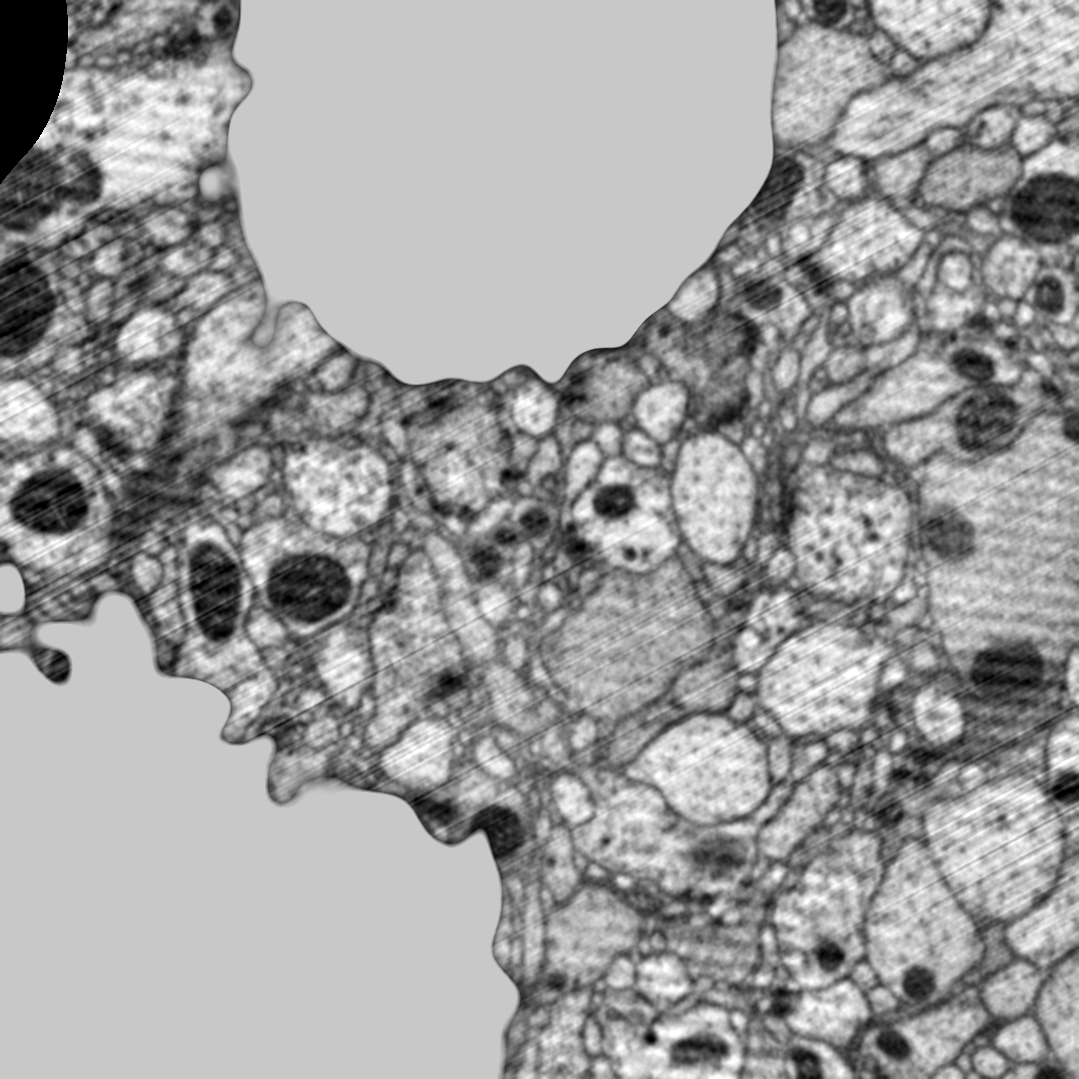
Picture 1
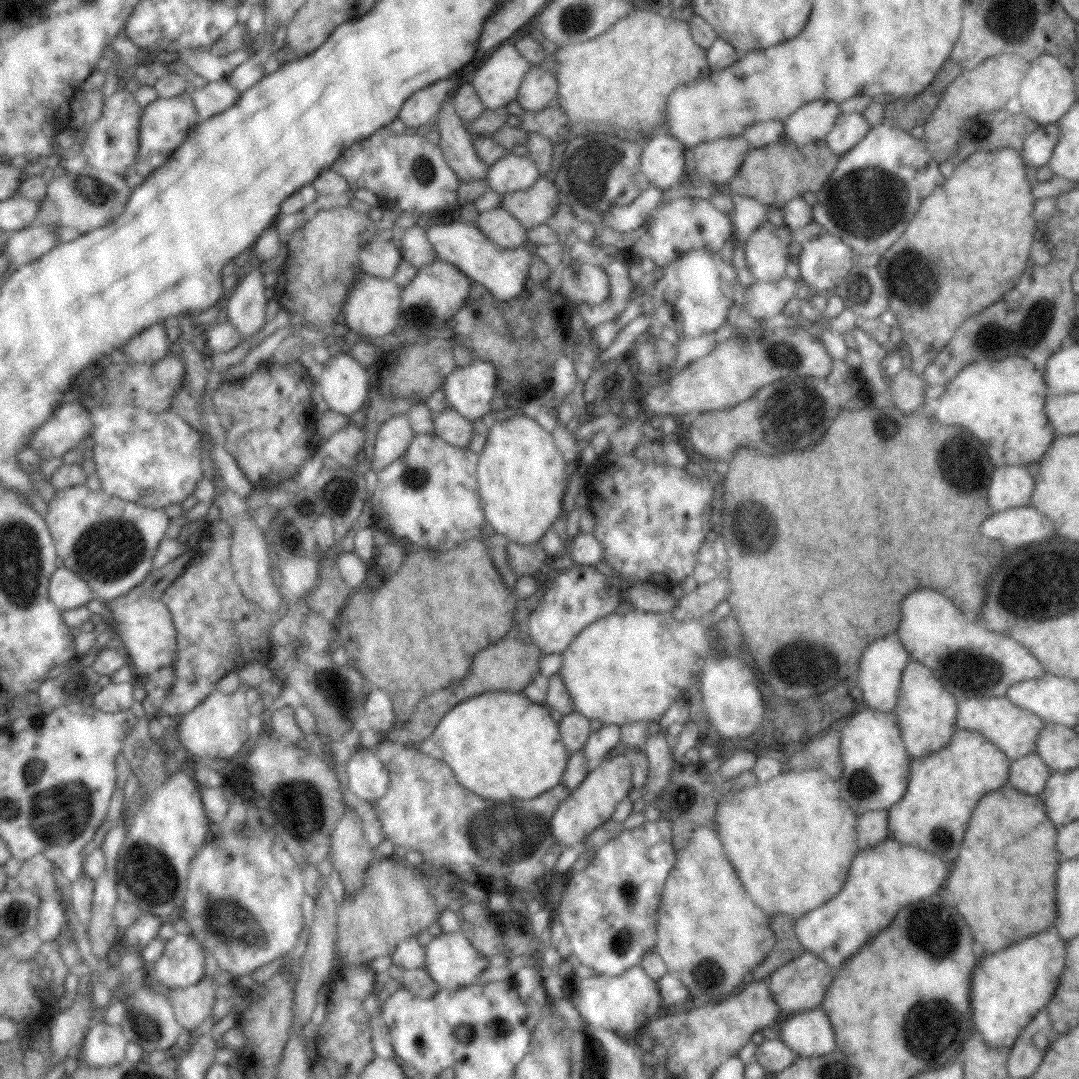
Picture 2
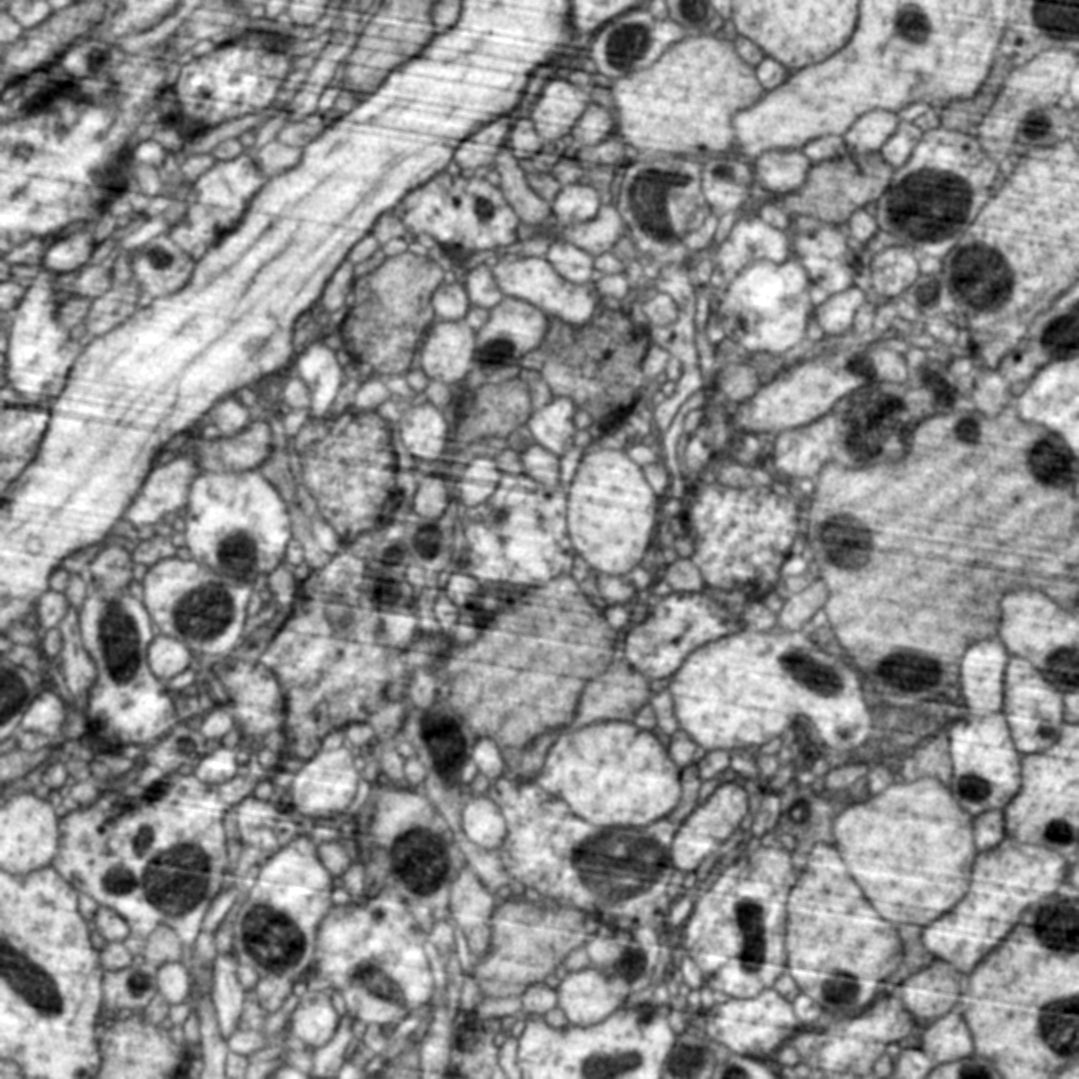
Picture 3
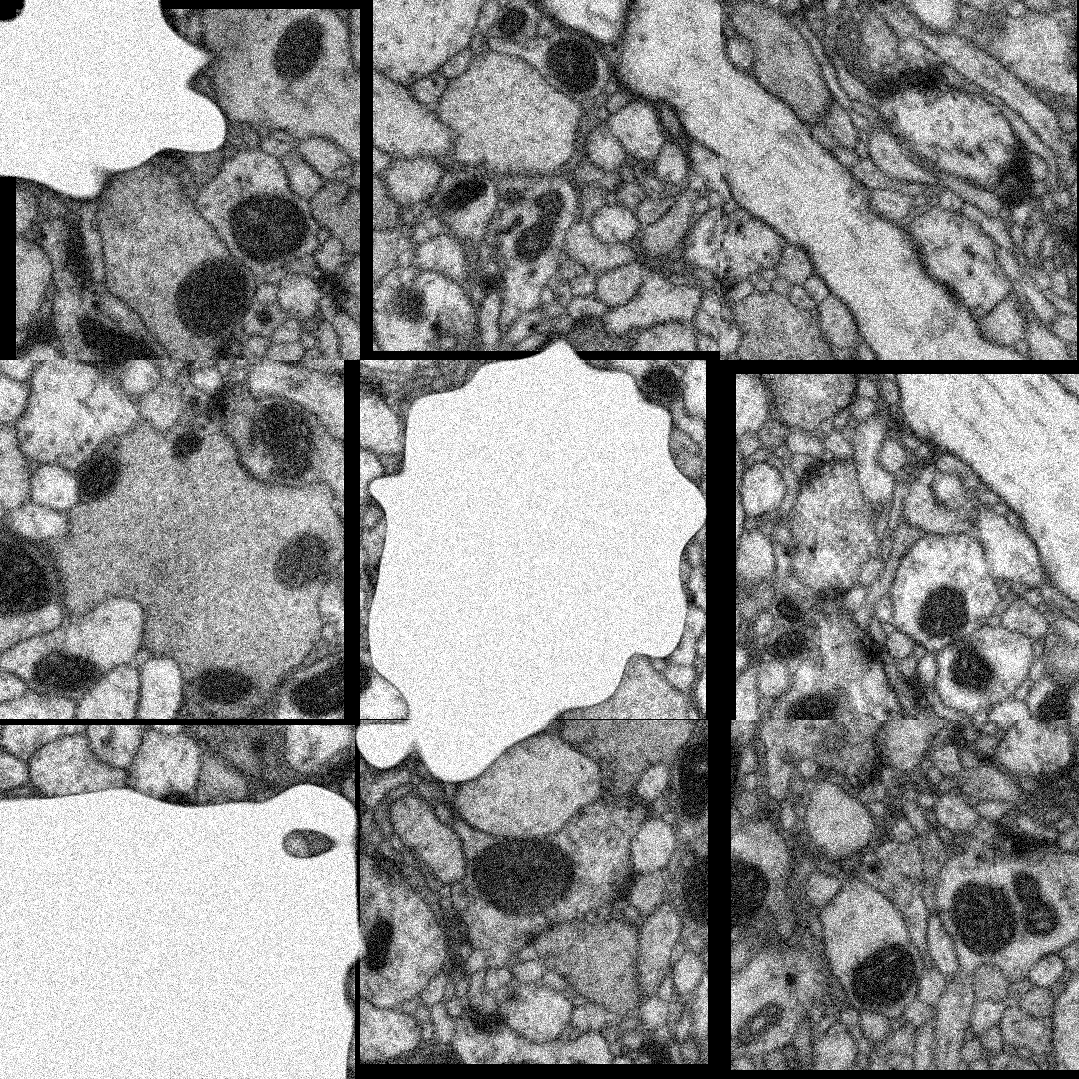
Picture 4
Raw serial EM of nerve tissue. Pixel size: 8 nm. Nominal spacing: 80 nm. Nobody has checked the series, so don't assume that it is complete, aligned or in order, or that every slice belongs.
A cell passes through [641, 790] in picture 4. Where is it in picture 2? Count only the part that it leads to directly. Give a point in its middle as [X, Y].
[377, 709]

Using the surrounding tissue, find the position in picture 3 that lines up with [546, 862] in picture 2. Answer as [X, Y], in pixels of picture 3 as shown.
[663, 889]

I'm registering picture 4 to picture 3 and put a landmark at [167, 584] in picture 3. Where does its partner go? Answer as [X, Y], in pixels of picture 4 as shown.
[1014, 648]

